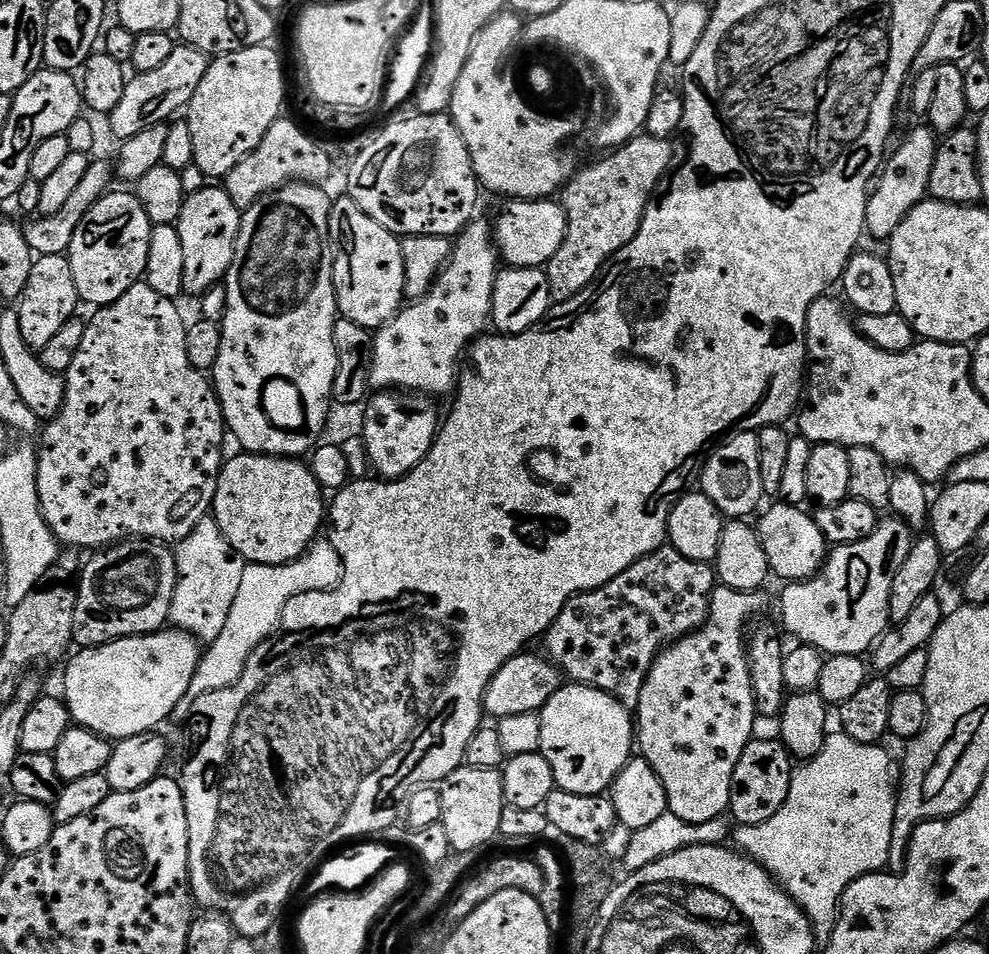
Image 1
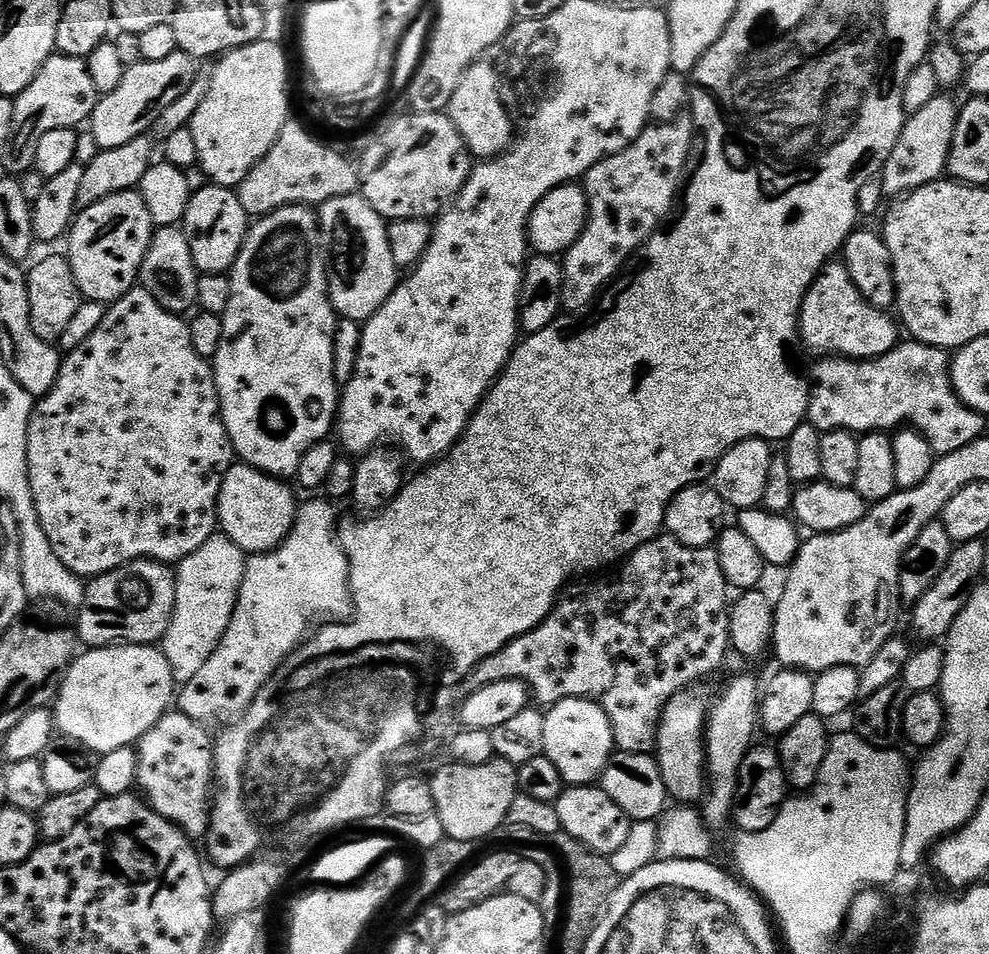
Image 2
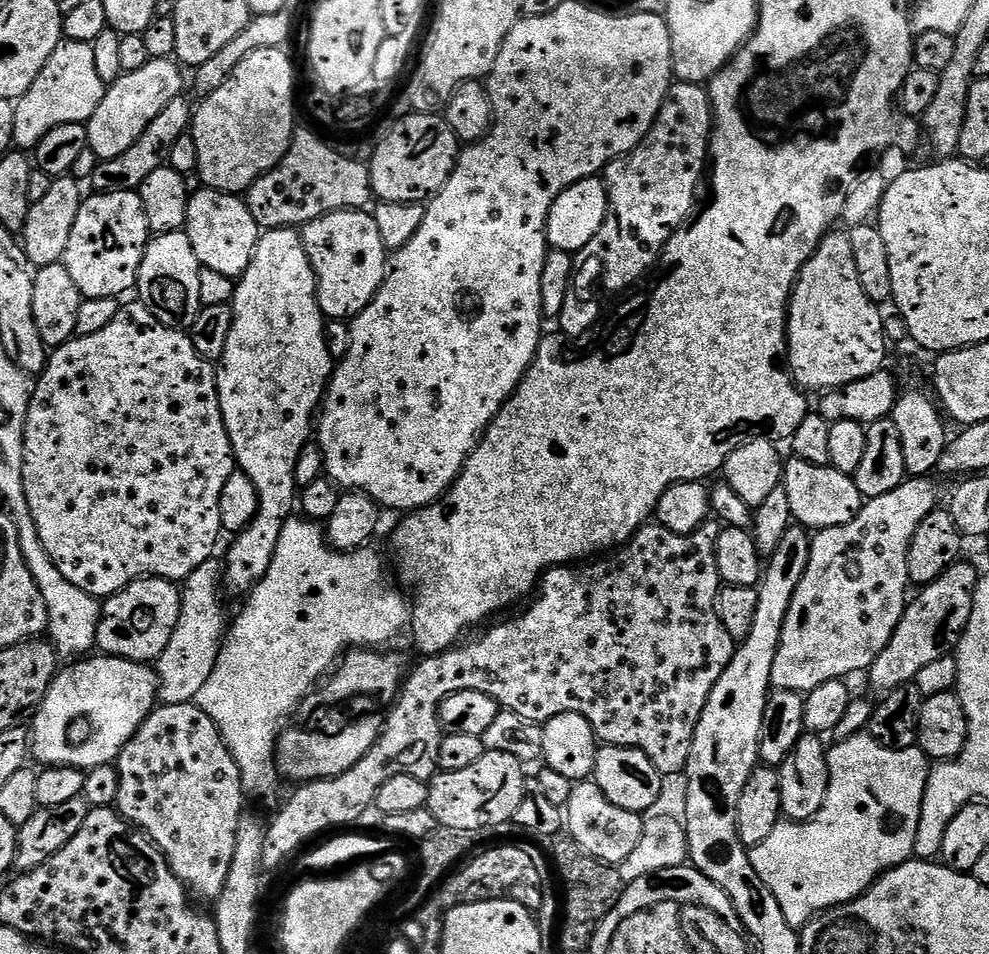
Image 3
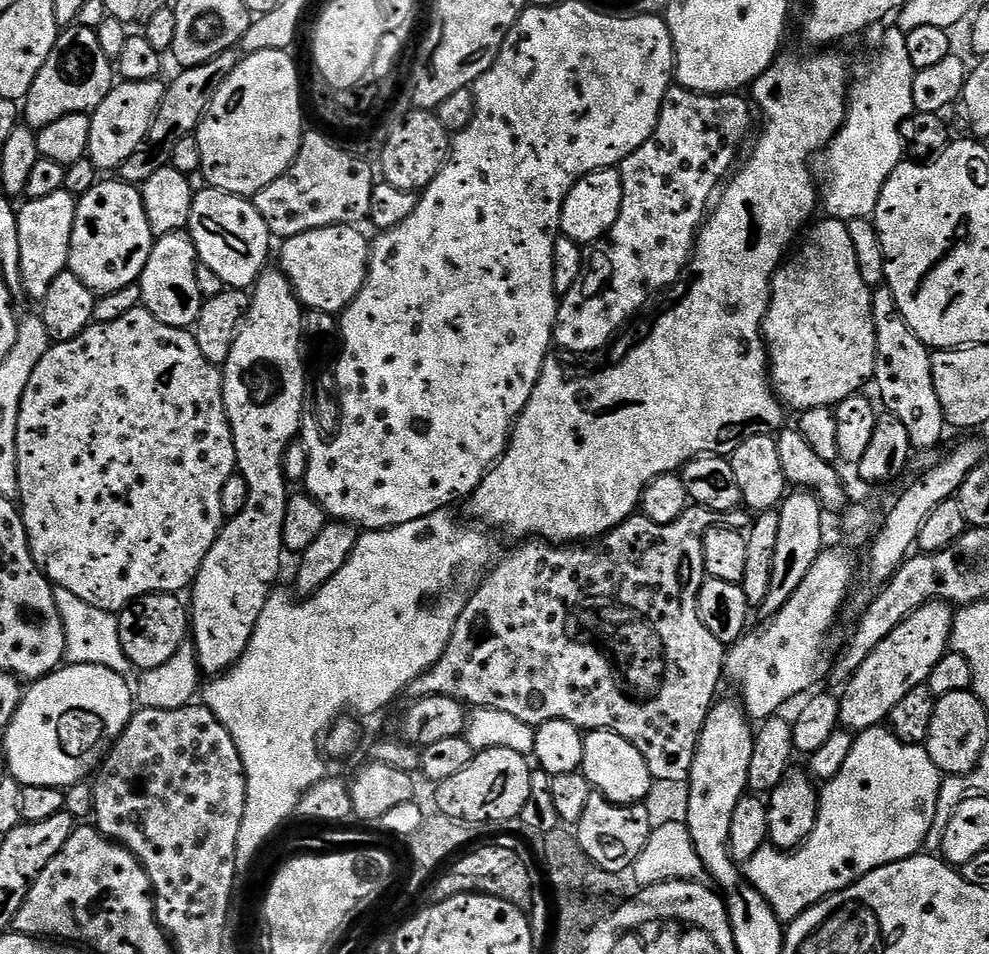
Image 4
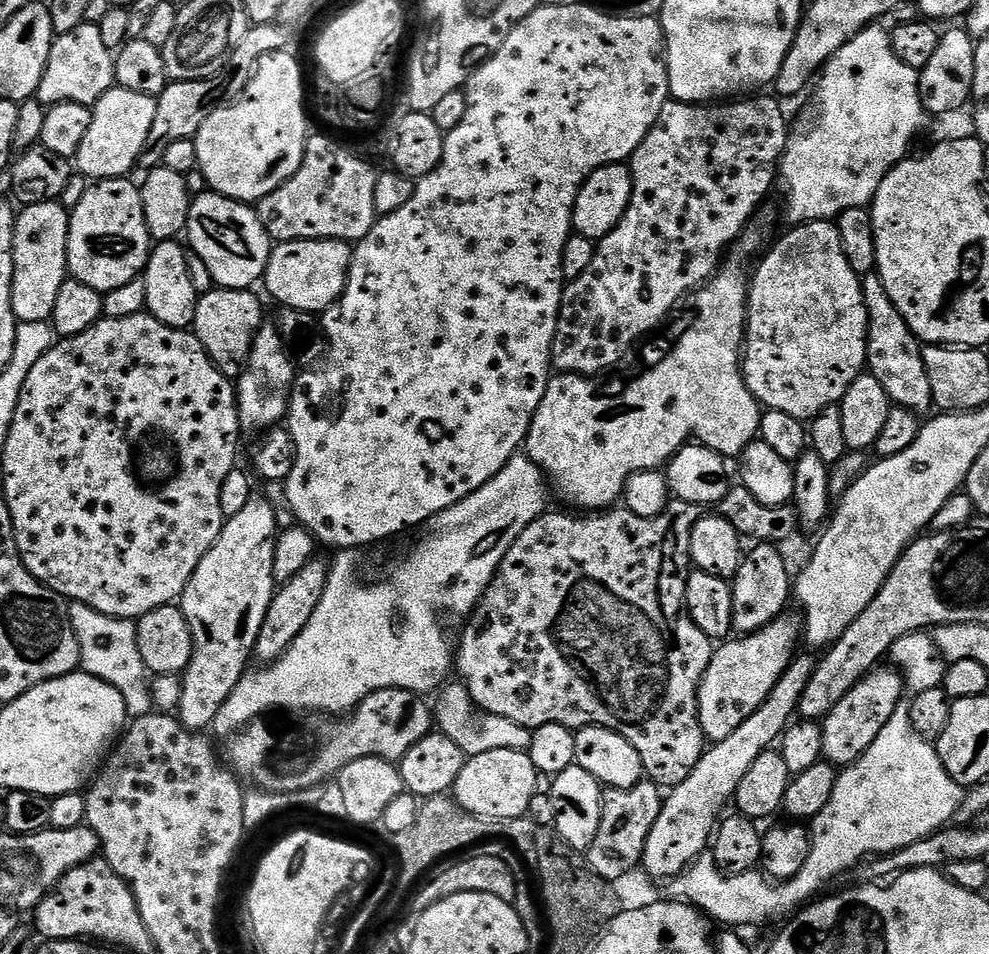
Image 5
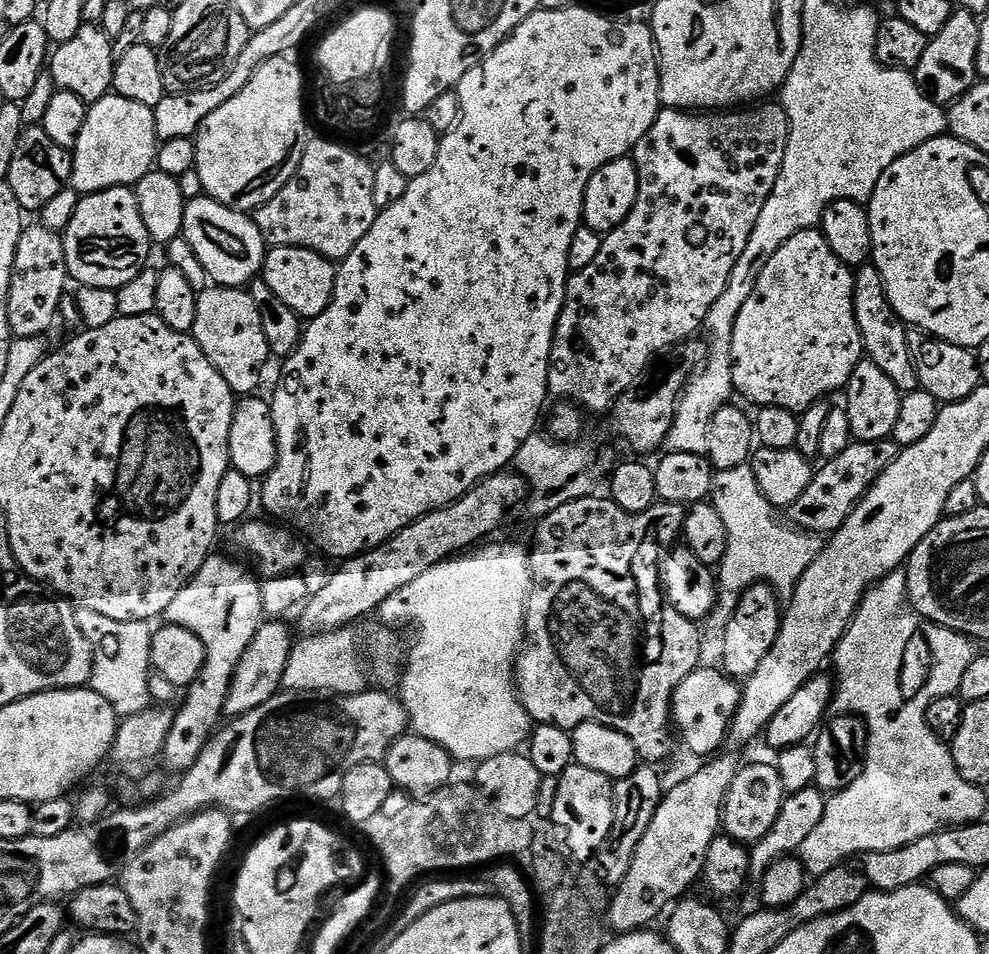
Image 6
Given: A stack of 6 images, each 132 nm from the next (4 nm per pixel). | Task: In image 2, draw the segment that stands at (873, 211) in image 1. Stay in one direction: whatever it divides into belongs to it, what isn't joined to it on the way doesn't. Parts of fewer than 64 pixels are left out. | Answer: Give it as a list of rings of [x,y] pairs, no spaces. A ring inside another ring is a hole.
[[[937,94],[926,102],[926,106],[922,106],[922,110],[911,113],[905,119],[902,134],[898,134],[898,142],[894,142],[894,150],[890,150],[890,158],[886,158],[886,166],[878,177],[878,187],[885,197],[903,198],[945,175],[950,142],[960,113],[957,101],[952,101],[948,96],[951,95]]]

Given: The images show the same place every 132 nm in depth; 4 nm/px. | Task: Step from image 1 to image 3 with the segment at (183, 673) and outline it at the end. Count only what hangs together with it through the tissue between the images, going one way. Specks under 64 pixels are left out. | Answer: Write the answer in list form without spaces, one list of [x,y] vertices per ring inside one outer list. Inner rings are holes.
[[[96,654],[81,659],[73,668],[59,673],[39,708],[35,709],[36,721],[30,724],[30,752],[41,760],[44,766],[79,768],[87,770],[103,764],[111,764],[130,738],[142,726],[153,708],[158,704],[158,681],[156,673],[147,663],[138,660],[124,660],[120,656]]]

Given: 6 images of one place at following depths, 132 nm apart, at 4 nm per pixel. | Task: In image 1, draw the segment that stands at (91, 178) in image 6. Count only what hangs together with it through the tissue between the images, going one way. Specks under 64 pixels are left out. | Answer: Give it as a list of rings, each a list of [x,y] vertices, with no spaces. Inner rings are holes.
[[[177,46],[174,54],[170,54],[169,60],[158,66],[158,70],[136,72],[129,79],[122,94],[122,102],[118,102],[118,106],[114,106],[110,113],[112,132],[117,136],[117,141],[134,138],[134,134],[142,134],[142,130],[150,126],[171,121],[179,113],[176,112],[179,108],[180,111],[187,109],[188,103],[194,98],[194,90],[198,90],[198,82],[202,82],[206,74],[209,63],[209,57],[204,53],[187,46]]]

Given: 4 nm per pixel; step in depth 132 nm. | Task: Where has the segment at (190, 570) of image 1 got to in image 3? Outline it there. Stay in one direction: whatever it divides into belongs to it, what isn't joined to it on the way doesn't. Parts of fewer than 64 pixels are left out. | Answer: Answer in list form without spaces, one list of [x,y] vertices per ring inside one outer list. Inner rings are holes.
[[[216,558],[202,562],[202,566],[194,570],[194,574],[183,580],[178,626],[174,626],[170,642],[166,642],[166,650],[162,650],[162,654],[154,661],[160,704],[191,704],[195,701],[198,690],[206,686],[206,678],[210,678],[214,671],[226,635],[220,592],[222,593],[222,564]]]

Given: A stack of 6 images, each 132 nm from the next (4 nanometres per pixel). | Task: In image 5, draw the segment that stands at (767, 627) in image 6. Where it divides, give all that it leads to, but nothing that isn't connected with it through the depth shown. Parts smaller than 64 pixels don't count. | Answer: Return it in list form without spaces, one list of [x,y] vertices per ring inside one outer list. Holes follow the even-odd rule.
[[[757,543],[756,548],[749,547],[744,554],[744,561],[738,566],[738,574],[731,580],[732,601],[732,632],[740,636],[749,636],[751,632],[762,630],[770,622],[779,620],[785,615],[784,608],[790,604],[794,592],[794,580],[788,577],[788,564],[784,561],[781,549],[775,544]]]

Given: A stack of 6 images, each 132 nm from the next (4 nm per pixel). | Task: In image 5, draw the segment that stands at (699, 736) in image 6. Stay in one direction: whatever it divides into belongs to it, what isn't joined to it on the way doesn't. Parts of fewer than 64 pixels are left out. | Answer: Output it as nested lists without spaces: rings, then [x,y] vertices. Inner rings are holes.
[[[785,614],[749,636],[729,639],[713,651],[698,694],[700,725],[705,741],[730,738],[730,734],[734,734],[734,730],[738,730],[738,726],[742,726],[742,722],[746,722],[746,718],[750,718],[750,714],[754,714],[754,710],[766,702],[770,690],[774,690],[778,678],[782,678],[797,651],[798,624],[790,616]]]

